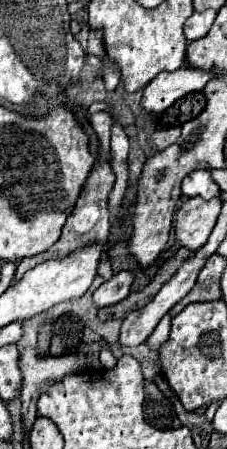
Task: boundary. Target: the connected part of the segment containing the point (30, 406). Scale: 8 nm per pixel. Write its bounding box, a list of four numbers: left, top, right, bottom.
[19,347,89,431]

